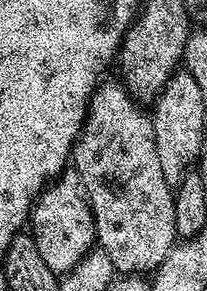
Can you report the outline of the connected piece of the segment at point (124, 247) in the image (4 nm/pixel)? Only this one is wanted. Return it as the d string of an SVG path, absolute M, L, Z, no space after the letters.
M101 81L92 93L92 103L88 105L88 115L72 148L70 162L84 177L92 215L96 220L99 249L105 250L110 260L114 260L121 275L143 275L158 269L178 241L174 228L174 190L166 180L162 163L158 160L156 133L149 111L132 96L123 81L108 81Z

